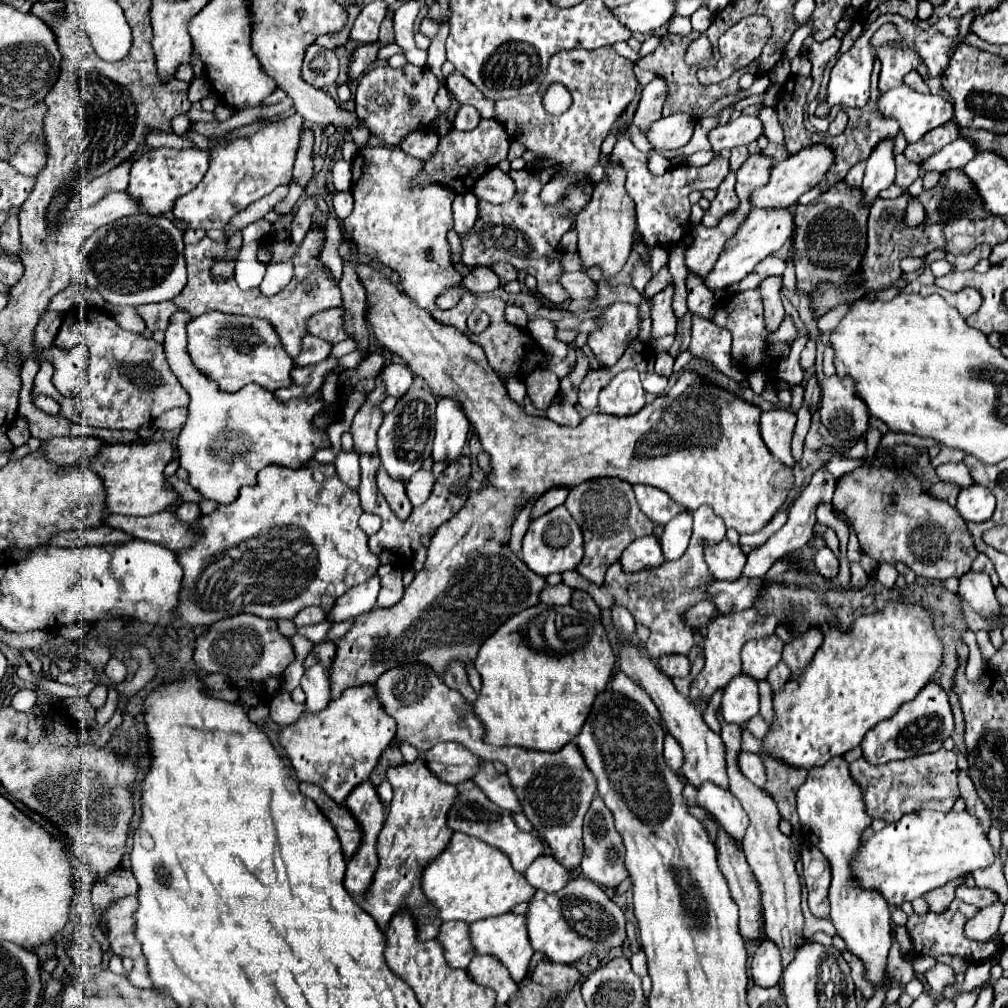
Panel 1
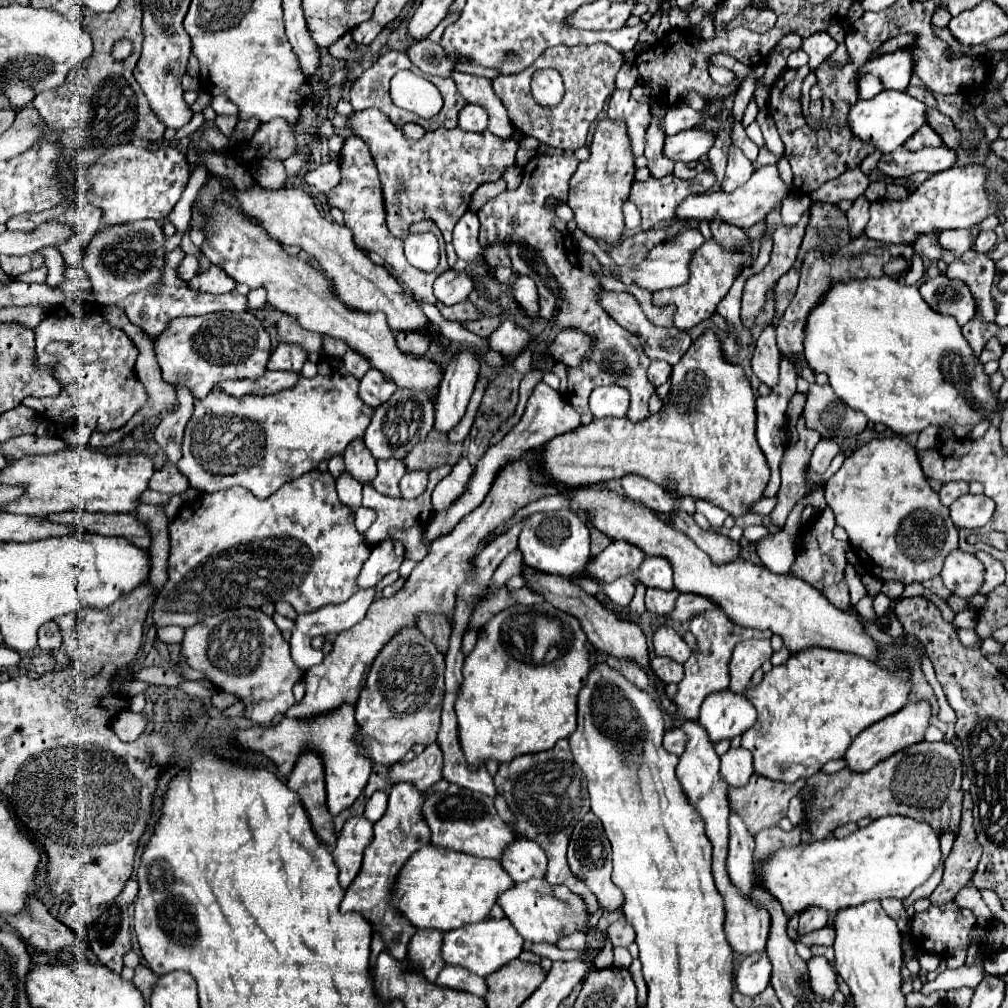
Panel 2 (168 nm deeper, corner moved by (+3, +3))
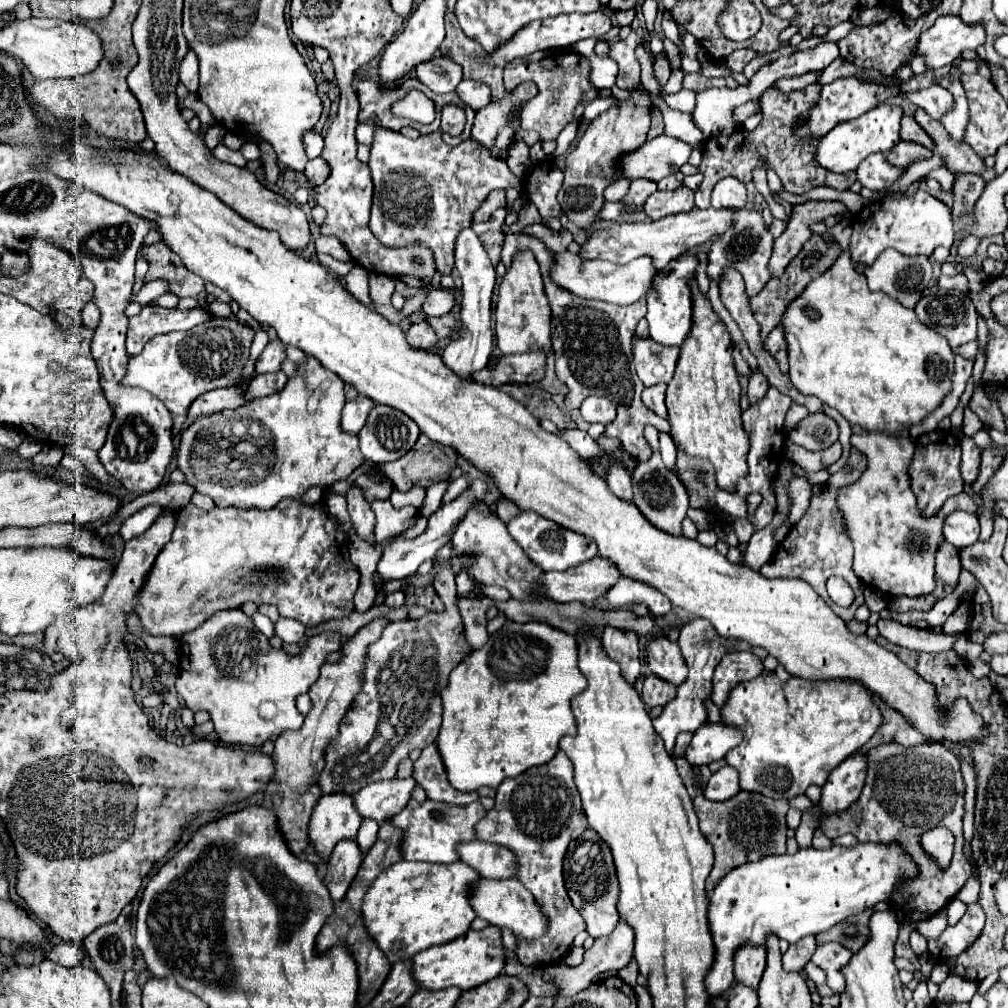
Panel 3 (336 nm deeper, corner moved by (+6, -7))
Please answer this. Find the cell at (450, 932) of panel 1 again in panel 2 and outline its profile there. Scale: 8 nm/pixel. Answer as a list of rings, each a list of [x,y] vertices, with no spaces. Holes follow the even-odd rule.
[[[417,930],[409,942],[409,968],[425,980],[435,982],[445,962],[441,960],[443,934],[437,930]]]

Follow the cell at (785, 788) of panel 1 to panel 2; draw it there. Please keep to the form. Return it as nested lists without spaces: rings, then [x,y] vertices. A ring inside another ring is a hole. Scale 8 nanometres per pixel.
[[[753,774],[747,786],[743,786],[743,788],[731,788],[731,790],[727,792],[729,808],[731,808],[731,812],[741,814],[741,820],[745,822],[749,834],[755,836],[757,832],[779,824],[779,820],[787,814],[789,800],[791,800],[793,796],[797,796],[797,794],[803,790],[803,786],[805,786],[803,780],[799,780],[799,782],[795,782],[795,784],[783,784],[783,782],[773,782],[773,780],[767,780],[767,778],[763,778],[763,776]]]

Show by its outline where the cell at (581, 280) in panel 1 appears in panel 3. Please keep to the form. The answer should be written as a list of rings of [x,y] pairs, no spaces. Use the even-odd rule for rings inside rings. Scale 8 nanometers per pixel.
[[[632,336],[632,354],[640,380],[644,386],[658,382],[670,382],[676,370],[676,360],[680,354],[678,346],[662,346],[652,338]]]

